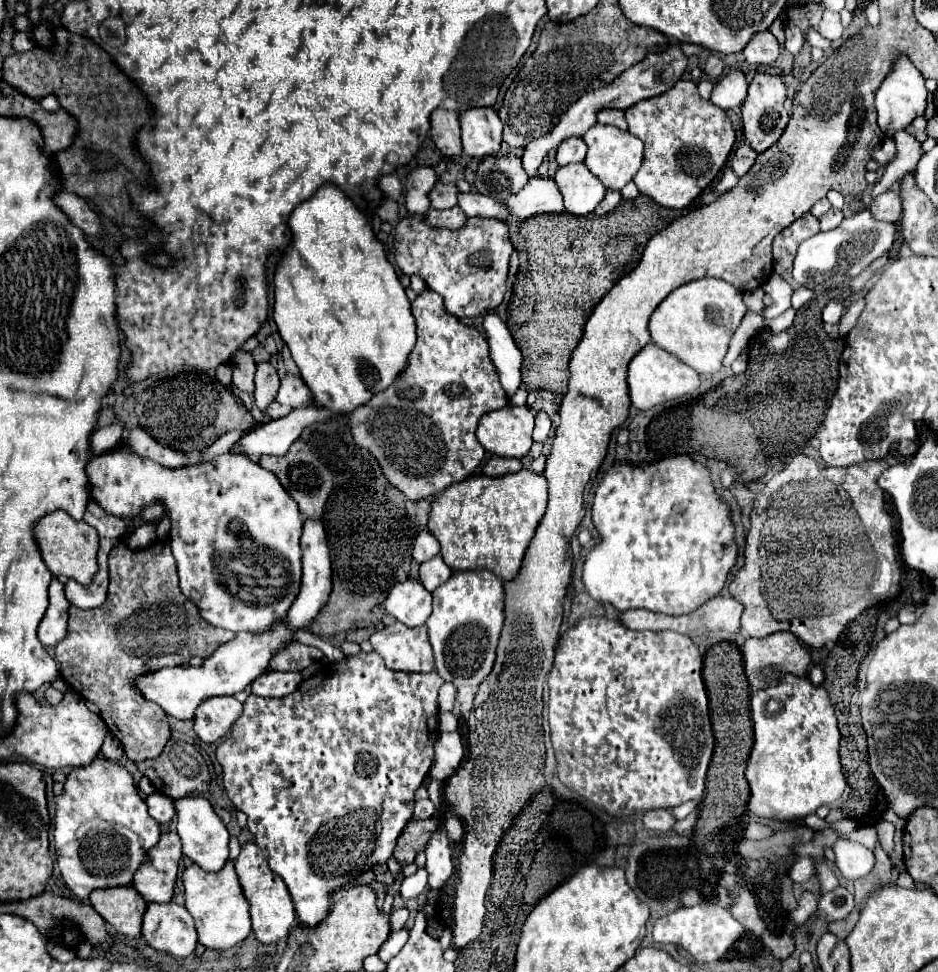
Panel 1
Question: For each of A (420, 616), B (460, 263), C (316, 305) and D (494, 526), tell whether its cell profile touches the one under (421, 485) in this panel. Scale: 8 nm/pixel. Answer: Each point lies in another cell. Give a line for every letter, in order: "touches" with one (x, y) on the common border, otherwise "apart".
A: apart
B: touches (444, 302)
C: touches (399, 373)
D: touches (450, 485)

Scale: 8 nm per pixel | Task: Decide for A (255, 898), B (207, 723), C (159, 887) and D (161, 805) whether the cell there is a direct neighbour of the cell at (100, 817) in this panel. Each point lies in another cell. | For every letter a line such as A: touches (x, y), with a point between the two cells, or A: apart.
A: apart
B: apart
C: touches (145, 858)
D: touches (149, 813)

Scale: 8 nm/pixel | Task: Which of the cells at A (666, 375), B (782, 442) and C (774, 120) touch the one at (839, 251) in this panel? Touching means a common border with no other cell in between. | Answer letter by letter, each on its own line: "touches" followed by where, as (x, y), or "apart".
A: apart
B: touches (838, 286)
C: apart

